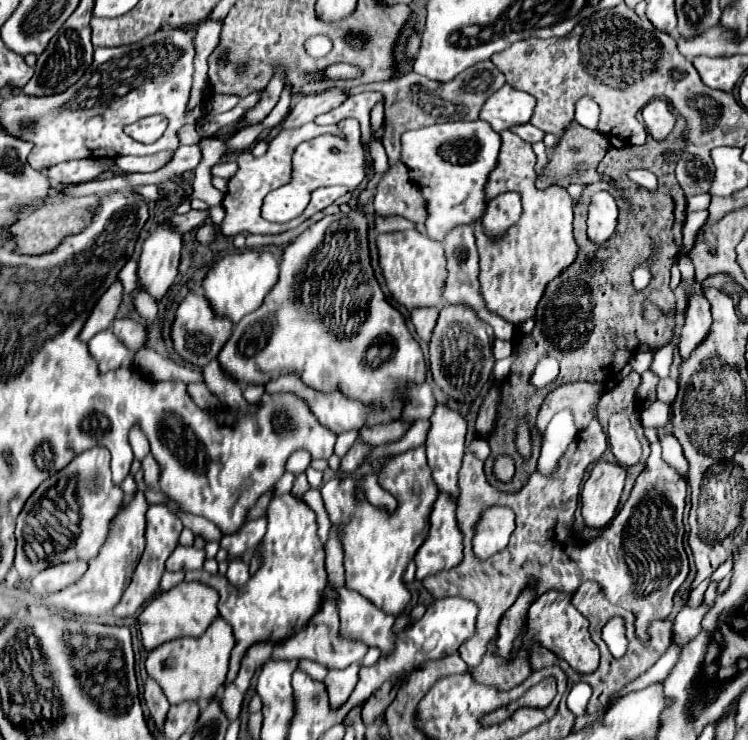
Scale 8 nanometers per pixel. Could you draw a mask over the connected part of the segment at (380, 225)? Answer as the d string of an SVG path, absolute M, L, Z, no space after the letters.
M377 218L375 228L377 228L377 232L393 232L393 230L407 230L407 228L413 228L413 224L407 222L407 220L401 220L401 218L387 218L387 220Z

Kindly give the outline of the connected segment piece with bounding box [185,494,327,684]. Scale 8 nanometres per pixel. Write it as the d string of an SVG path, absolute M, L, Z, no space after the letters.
M283 494L269 502L265 518L267 532L257 548L261 568L255 576L251 576L251 580L243 588L235 588L225 580L225 576L213 576L205 570L193 570L185 574L185 580L203 582L217 590L219 614L233 628L235 648L231 652L225 684L235 680L241 666L241 658L253 644L279 644L283 640L289 640L291 636L295 636L295 632L301 632L307 626L307 620L311 620L311 616L315 616L315 612L319 612L319 608L323 606L327 572L323 544L317 536L315 512L295 496Z

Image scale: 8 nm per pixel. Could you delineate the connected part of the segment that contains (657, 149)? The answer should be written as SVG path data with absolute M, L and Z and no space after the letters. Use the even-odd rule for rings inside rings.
M667 138L663 142L647 140L643 146L611 146L605 154L603 162L599 164L601 174L609 174L615 180L615 186L599 182L585 188L585 192L599 192L609 190L619 206L619 226L617 232L601 246L597 246L597 254L593 258L577 258L567 270L563 270L545 290L539 306L537 318L539 324L531 336L523 336L519 340L519 358L513 362L509 378L505 380L503 398L499 404L499 420L497 428L489 438L491 456L485 462L487 480L505 492L517 492L525 480L535 472L535 464L539 458L539 444L541 440L531 440L531 456L523 458L515 446L515 426L517 422L527 416L531 428L535 424L535 416L539 406L553 384L535 388L531 384L531 374L537 362L545 356L553 356L559 366L561 374L555 384L563 384L567 380L587 380L587 382L603 382L609 374L619 372L625 362L631 360L639 344L669 344L673 334L673 312L675 312L675 296L669 290L669 272L675 264L681 244L683 244L683 224L685 224L685 208L687 200L673 178L675 164L667 164L663 160L663 152L667 148L675 148L675 138ZM631 168L647 168L657 176L657 190L649 192L647 188L637 186L627 178L627 170ZM659 248L659 256L651 260L651 250ZM643 262L651 264L651 282L645 290L637 292L631 282L631 270ZM643 300L651 300L659 306L661 312L669 312L671 318L667 320L661 316L657 322L643 320ZM499 456L509 456L515 462L515 476L511 482L499 482L493 474L493 464Z

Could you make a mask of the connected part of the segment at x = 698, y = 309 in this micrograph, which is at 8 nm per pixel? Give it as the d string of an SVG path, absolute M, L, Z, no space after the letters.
M693 290L689 298L689 308L685 314L685 326L679 336L679 352L683 360L687 360L687 356L691 356L691 352L707 338L711 324L713 324L713 318L711 318L711 308L707 298Z

